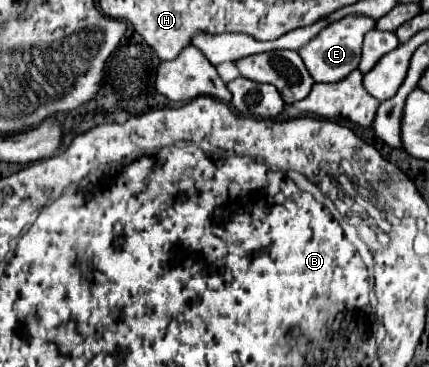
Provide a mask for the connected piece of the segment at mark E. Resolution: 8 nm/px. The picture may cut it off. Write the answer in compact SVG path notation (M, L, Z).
M346 16L328 28L324 28L316 40L308 42L304 48L300 48L300 56L312 74L316 82L340 82L344 80L352 70L358 68L360 56L362 56L362 40L364 34L376 28L376 20L366 18L366 16Z

